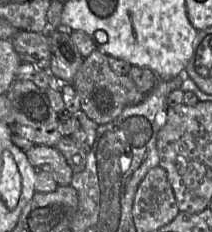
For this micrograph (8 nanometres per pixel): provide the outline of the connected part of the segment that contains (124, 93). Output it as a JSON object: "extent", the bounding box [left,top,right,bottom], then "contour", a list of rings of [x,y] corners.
{"extent":[71,49,146,124],"contour":[[[98,49],[84,58],[71,85],[77,91],[83,111],[96,124],[107,124],[116,119],[124,108],[135,106],[142,102],[146,94],[141,93],[128,75],[116,74],[109,65],[106,54]]]}

